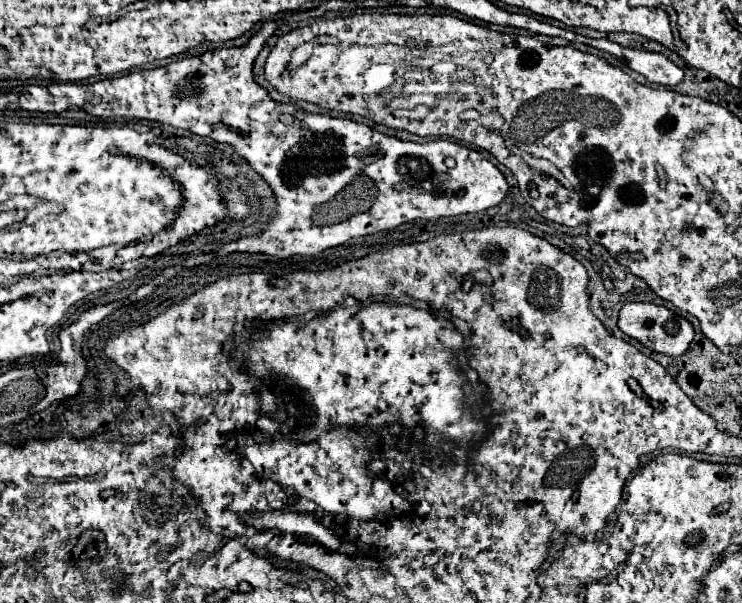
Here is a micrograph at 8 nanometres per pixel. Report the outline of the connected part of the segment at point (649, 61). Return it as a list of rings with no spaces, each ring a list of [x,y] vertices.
[[[606,38],[594,40],[594,48],[612,54],[614,58],[626,60],[626,66],[638,74],[642,74],[648,82],[662,84],[662,86],[676,86],[682,82],[684,72],[676,64],[672,64],[664,54],[646,52],[646,50],[632,50],[622,48],[616,42],[610,42]]]

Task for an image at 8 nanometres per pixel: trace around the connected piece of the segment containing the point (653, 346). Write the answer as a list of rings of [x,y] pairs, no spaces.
[[[628,302],[628,304],[624,304],[622,310],[620,310],[618,328],[626,336],[630,336],[630,338],[638,340],[640,344],[648,346],[650,350],[662,352],[662,354],[668,354],[668,356],[682,356],[688,350],[688,346],[694,338],[694,328],[686,318],[674,314],[672,310],[668,310],[664,306],[656,306],[656,304],[648,304],[648,302]]]

